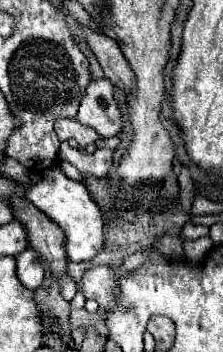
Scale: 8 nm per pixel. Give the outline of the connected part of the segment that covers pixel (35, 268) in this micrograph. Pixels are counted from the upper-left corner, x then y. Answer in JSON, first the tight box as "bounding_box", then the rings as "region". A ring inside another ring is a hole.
{"bounding_box":[16,249,44,289],"region":[[[24,249],[16,257],[16,265],[18,265],[18,279],[22,281],[22,285],[26,285],[28,289],[38,289],[42,285],[44,265],[40,263],[38,253],[34,249]]]}

